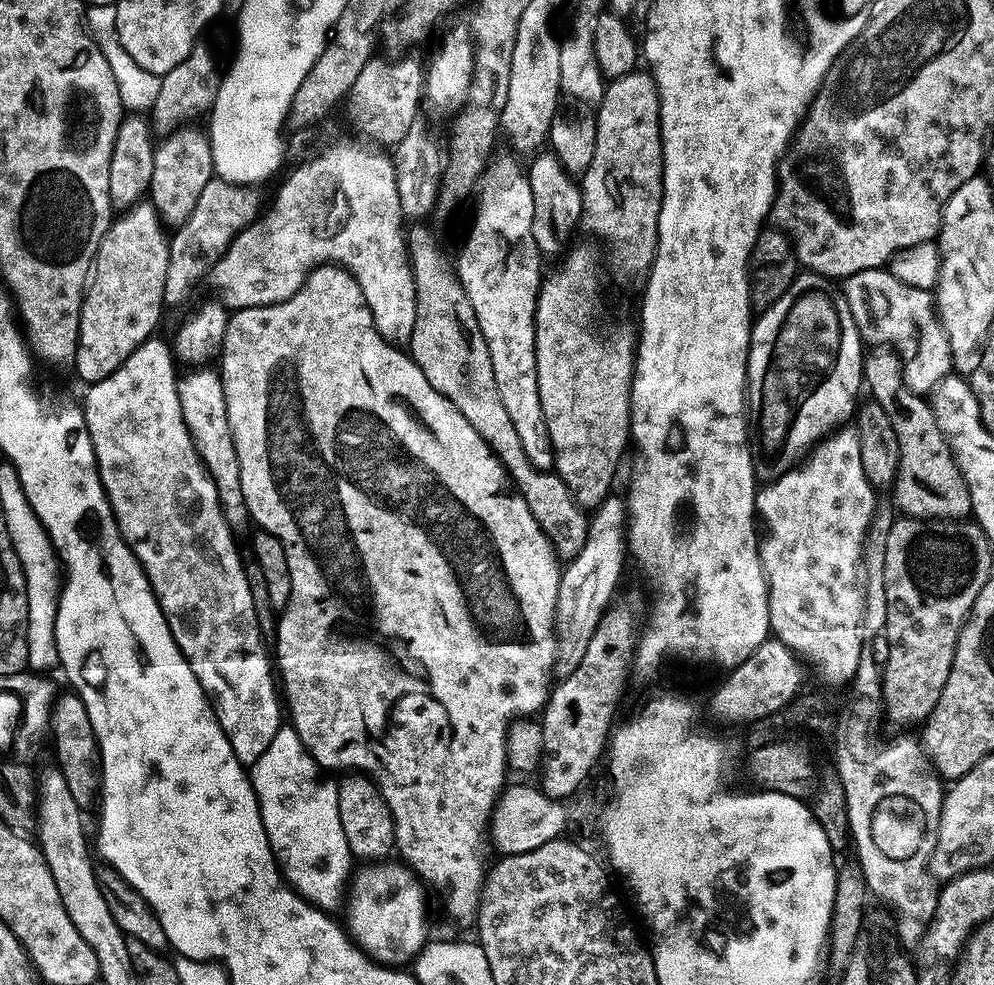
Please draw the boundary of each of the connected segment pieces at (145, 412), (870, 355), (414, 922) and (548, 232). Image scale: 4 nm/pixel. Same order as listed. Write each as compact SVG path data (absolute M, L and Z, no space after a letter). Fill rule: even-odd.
M156 339L143 340L130 354L130 358L126 358L126 362L122 362L122 366L118 366L118 370L114 370L114 374L102 378L96 384L87 385L86 391L88 393L85 394L84 400L82 399L84 421L88 427L90 442L94 446L96 465L100 471L102 486L106 490L112 513L118 522L120 536L138 558L138 562L150 582L152 592L158 598L158 606L162 606L162 614L170 626L170 634L174 634L174 642L178 642L178 650L182 650L182 654L190 662L190 670L194 670L194 674L200 685L204 687L205 692L208 693L209 697L214 698L216 717L230 742L230 746L234 746L234 754L238 758L238 762L250 766L258 758L262 758L266 746L270 746L270 742L274 742L274 734L278 734L278 730L282 727L282 700L278 695L278 684L274 679L274 664L270 659L269 649L268 652L264 649L266 637L262 635L258 626L254 598L250 598L250 585L246 582L242 552L236 549L236 540L232 537L235 535L233 529L228 527L224 517L224 511L218 498L218 490L214 490L214 482L205 470L204 463L198 458L198 450L194 446L194 442L190 438L190 430L186 430L186 422L182 418L182 406L178 402L178 390L176 389L178 364L174 359L173 349L167 339L166 341Z
M876 346L865 355L863 383L872 391L871 399L890 418L890 426L894 426L894 434L898 434L898 450L900 451L900 469L896 475L894 493L896 504L904 516L916 516L919 520L962 520L971 513L970 490L962 478L962 470L950 450L948 440L942 434L938 422L932 413L932 405L921 393L911 392L904 381L904 371L900 365L900 357L887 346Z
M378 862L355 873L346 902L346 928L351 939L373 960L389 966L404 966L424 947L429 935L424 925L425 889L411 868L400 862L392 863Z
M540 150L533 156L536 157L533 158L532 165L530 163L527 165L526 171L530 182L530 194L534 194L534 226L532 227L534 242L540 247L541 253L548 254L556 251L559 253L565 247L563 244L568 236L568 230L574 224L579 225L582 220L584 200L580 197L580 185L574 179L573 173L564 168L551 150Z

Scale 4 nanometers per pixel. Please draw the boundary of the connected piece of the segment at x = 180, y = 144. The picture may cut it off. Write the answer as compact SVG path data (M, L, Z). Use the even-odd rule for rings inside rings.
M190 126L173 128L157 143L154 154L150 200L161 214L161 219L170 226L185 224L190 218L198 202L198 194L202 194L206 182L213 180L218 168L213 141L212 144L208 141L208 136L202 129L188 127Z

